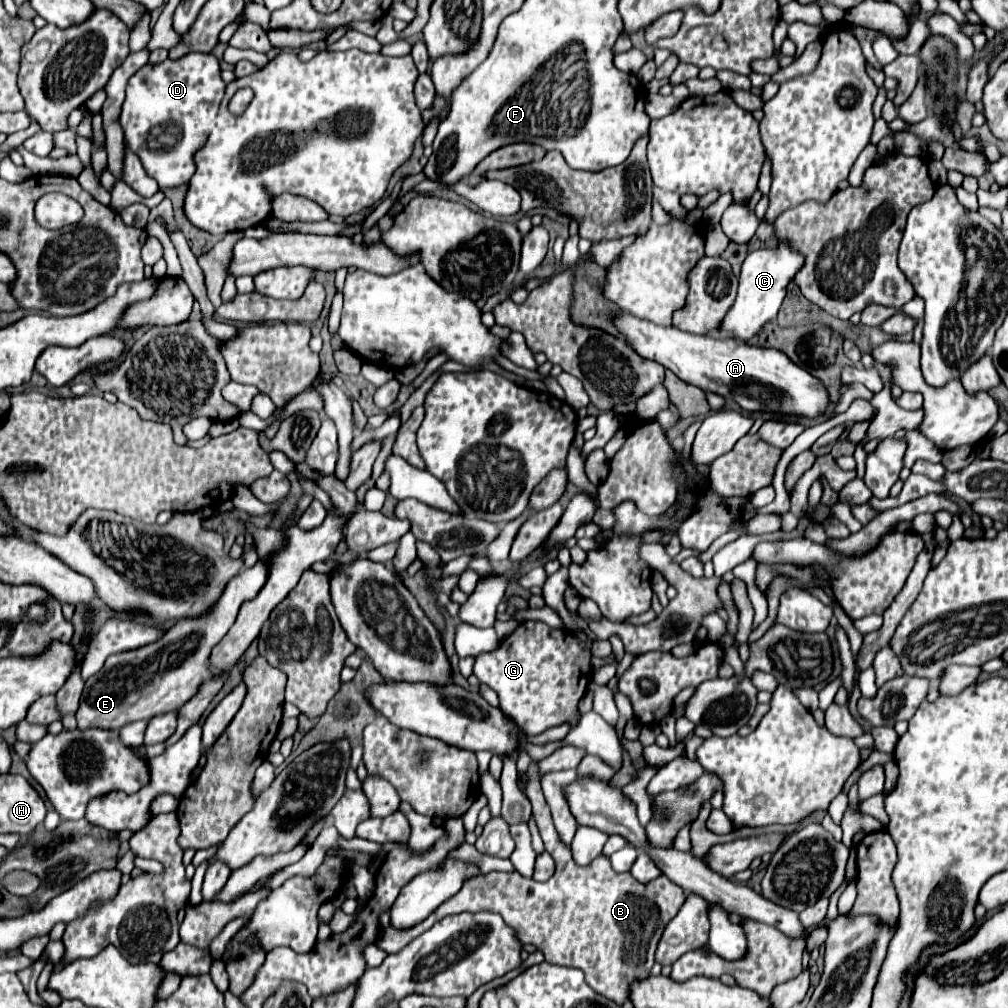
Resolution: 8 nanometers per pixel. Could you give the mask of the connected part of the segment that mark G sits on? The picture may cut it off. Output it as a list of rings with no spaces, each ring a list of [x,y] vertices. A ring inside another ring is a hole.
[[[525,621],[517,625],[517,629],[507,637],[507,645],[509,649],[505,649],[505,639],[503,639],[495,651],[479,655],[473,665],[475,677],[481,683],[489,685],[499,695],[499,703],[505,715],[509,715],[517,723],[517,727],[525,731],[525,735],[539,735],[563,723],[575,727],[581,719],[577,703],[585,695],[591,679],[591,653],[581,647],[579,637],[563,629],[553,629],[543,621]]]

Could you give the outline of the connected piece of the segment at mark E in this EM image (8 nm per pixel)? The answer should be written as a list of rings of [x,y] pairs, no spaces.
[[[259,559],[251,569],[241,569],[225,585],[221,599],[217,599],[215,607],[209,609],[209,615],[201,615],[201,619],[179,619],[159,641],[109,657],[103,669],[85,681],[77,709],[77,725],[81,729],[99,727],[115,731],[129,721],[151,719],[155,715],[175,711],[181,707],[181,703],[187,703],[193,695],[197,695],[201,683],[215,675],[209,665],[213,647],[235,623],[239,607],[261,591],[267,575],[269,559]]]

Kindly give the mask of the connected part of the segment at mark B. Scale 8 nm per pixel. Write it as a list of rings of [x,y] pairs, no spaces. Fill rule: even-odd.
[[[531,761],[525,793],[533,805],[533,815],[545,849],[555,859],[555,875],[547,883],[535,883],[515,871],[493,871],[489,875],[467,879],[463,889],[453,899],[439,905],[423,923],[405,931],[397,931],[395,927],[381,929],[375,945],[385,953],[397,953],[445,915],[487,909],[499,913],[503,921],[517,931],[521,943],[533,943],[545,955],[547,963],[581,969],[593,991],[621,1005],[627,999],[629,985],[651,973],[661,933],[677,915],[685,901],[685,893],[665,875],[643,885],[635,881],[631,873],[615,873],[609,859],[601,855],[587,867],[577,865],[571,857],[571,849],[559,839],[553,827],[549,805],[541,795],[539,773],[537,761]]]

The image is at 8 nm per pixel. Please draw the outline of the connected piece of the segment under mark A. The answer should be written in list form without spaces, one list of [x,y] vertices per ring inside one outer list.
[[[629,313],[613,317],[621,339],[633,347],[643,359],[661,363],[681,381],[697,385],[703,391],[713,391],[723,399],[733,399],[745,411],[783,413],[817,417],[829,405],[829,397],[819,379],[797,367],[777,349],[761,349],[735,339],[717,339],[713,335],[693,335],[675,327],[657,327]]]

